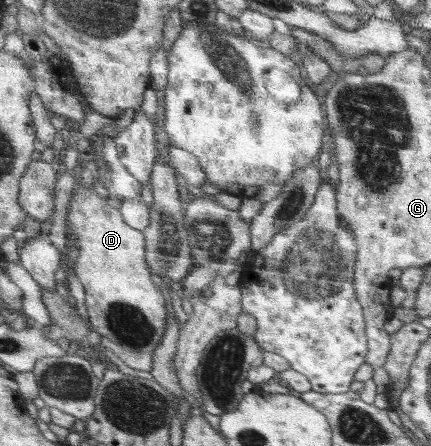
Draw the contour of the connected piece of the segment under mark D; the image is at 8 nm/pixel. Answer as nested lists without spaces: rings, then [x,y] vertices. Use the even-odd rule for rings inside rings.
[[[76,181],[73,195],[68,204],[67,213],[67,251],[71,251],[73,242],[78,244],[78,253],[74,262],[77,278],[85,289],[85,306],[89,315],[92,330],[98,332],[102,338],[120,346],[125,352],[135,354],[151,354],[155,347],[161,344],[167,332],[167,310],[165,298],[159,288],[151,282],[151,274],[146,260],[146,246],[143,234],[121,220],[119,210],[109,206],[93,189],[85,188]]]

